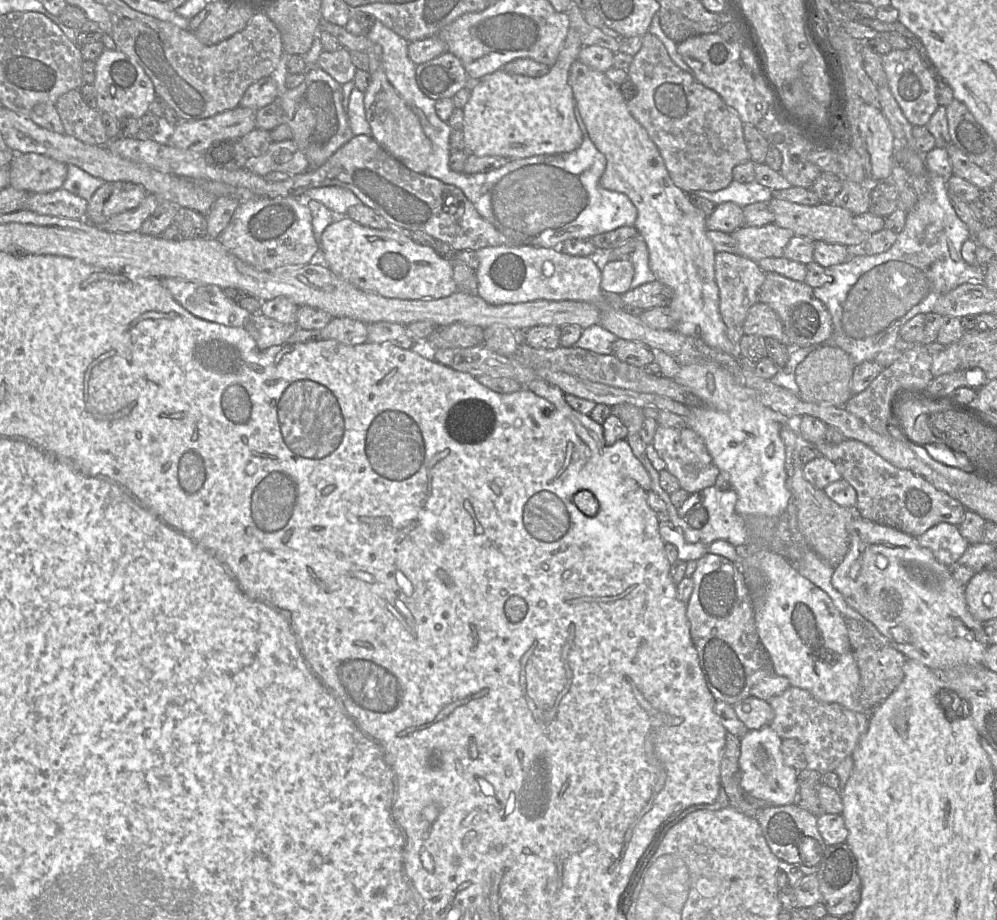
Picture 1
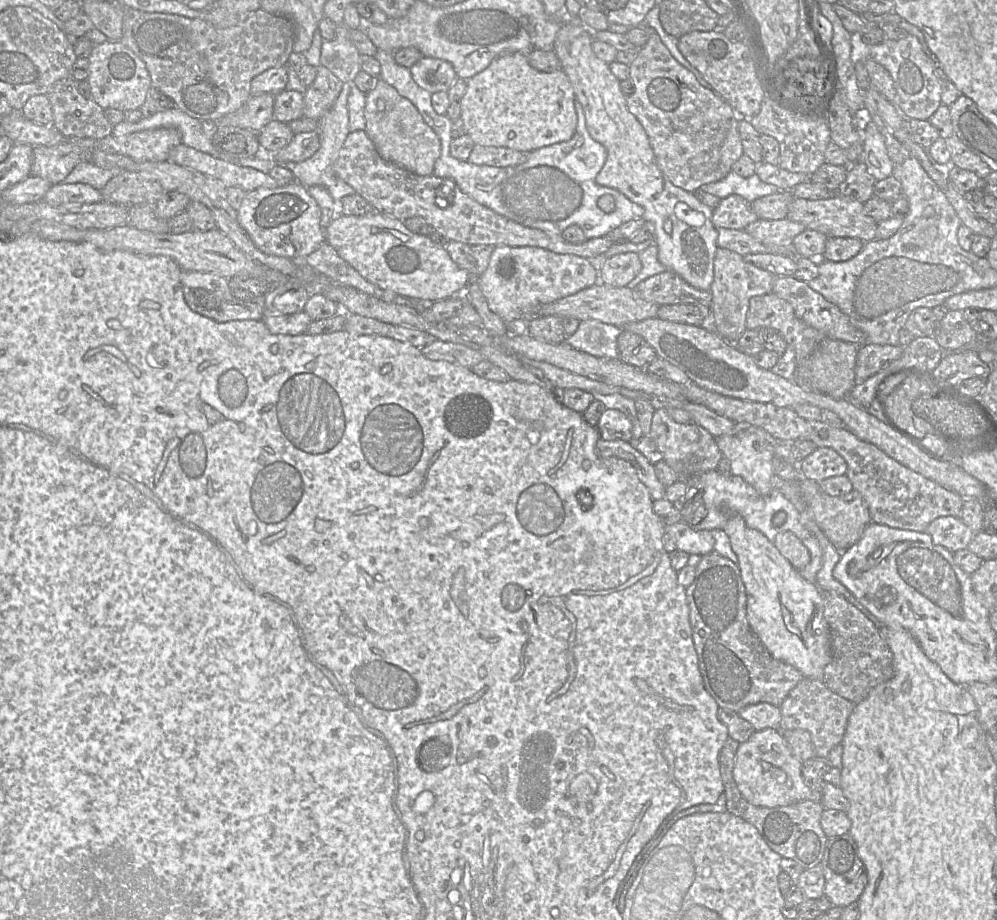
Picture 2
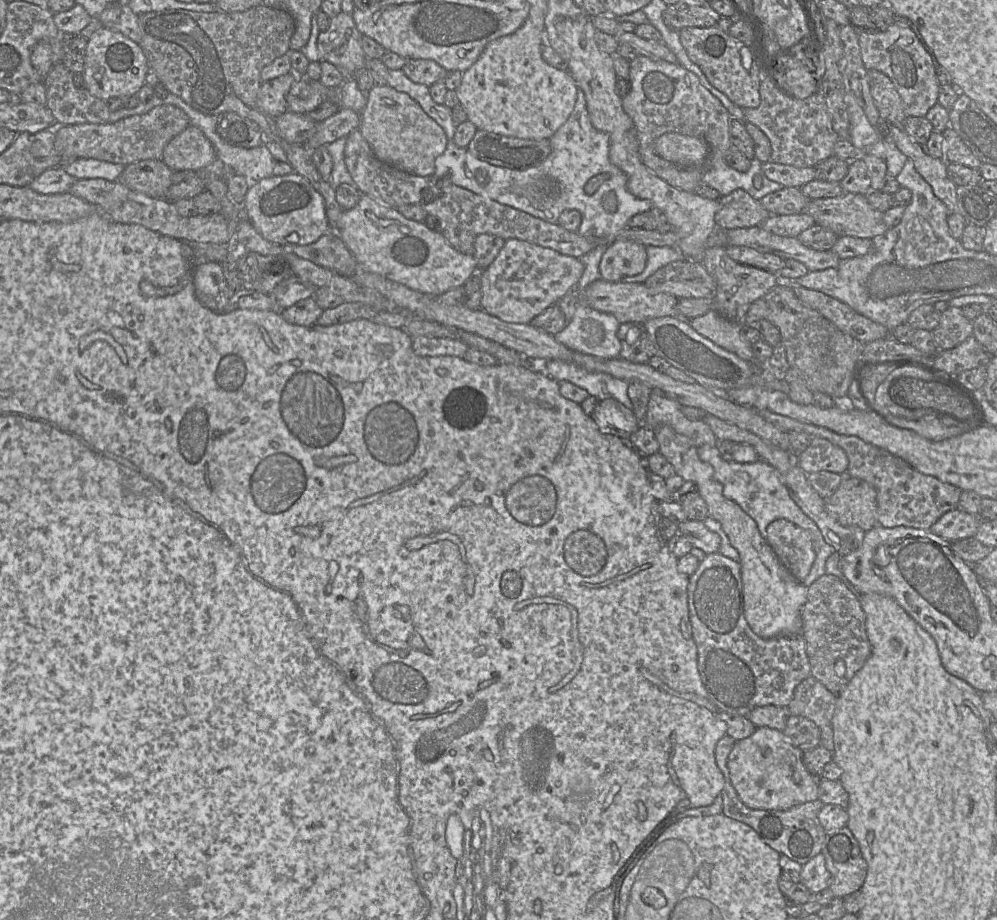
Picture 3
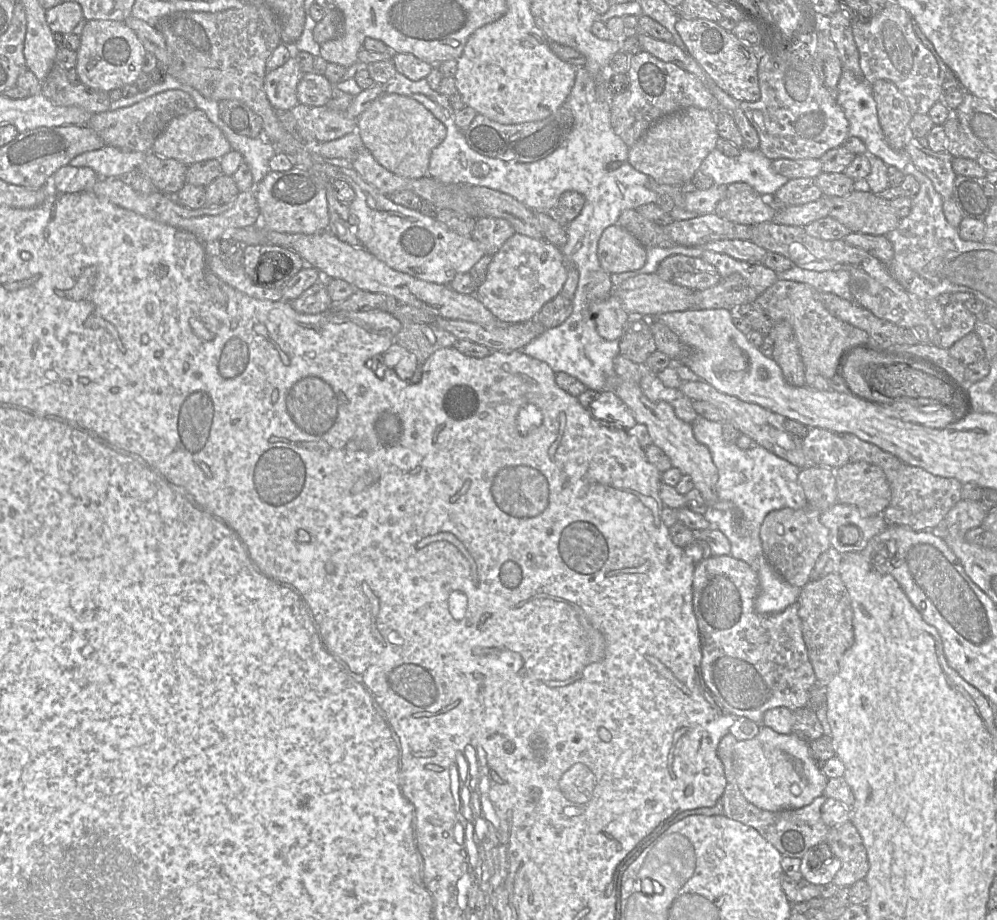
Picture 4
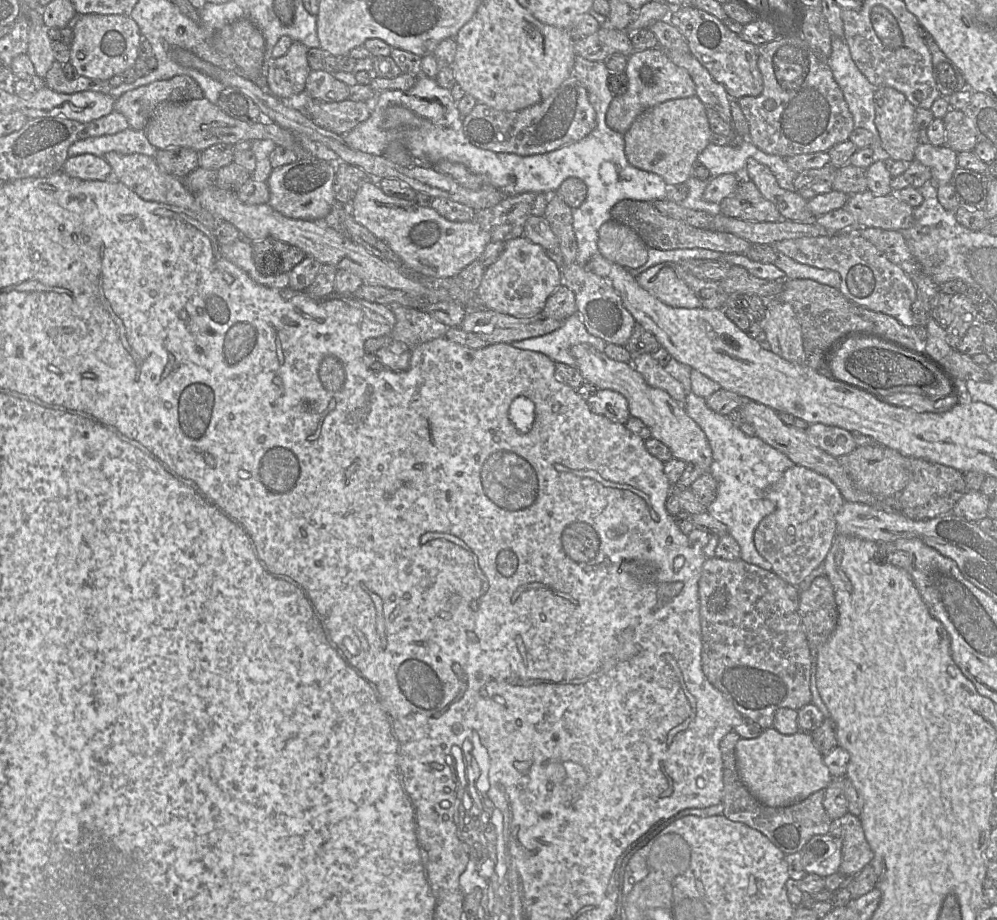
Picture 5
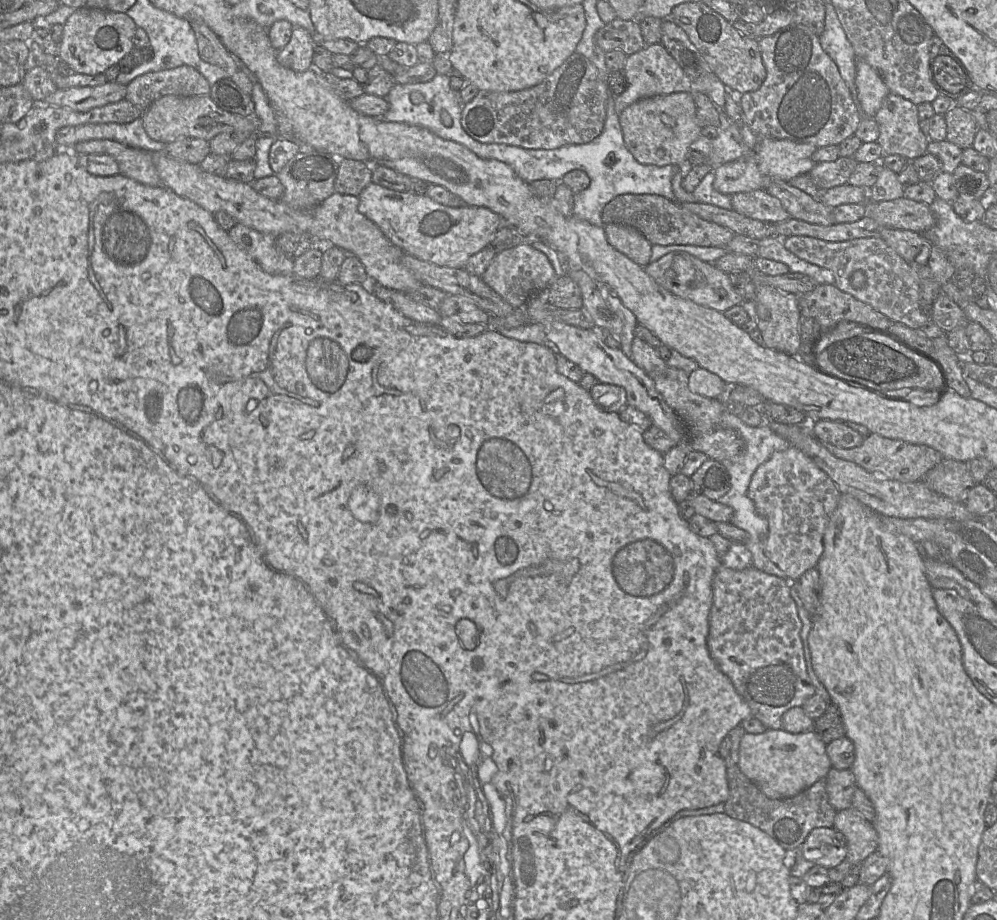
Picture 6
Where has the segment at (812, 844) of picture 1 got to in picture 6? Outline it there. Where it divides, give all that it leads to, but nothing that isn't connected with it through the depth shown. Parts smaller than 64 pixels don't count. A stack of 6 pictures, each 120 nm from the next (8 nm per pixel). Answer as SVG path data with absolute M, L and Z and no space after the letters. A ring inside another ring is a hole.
M741 725L734 727L728 733L731 749L724 761L729 797L724 802L724 812L731 818L748 822L764 831L785 850L800 847L809 833L815 828L833 827L837 811L829 802L825 778L815 782L812 786L793 797L771 799L741 772L739 768L739 747L745 733Z

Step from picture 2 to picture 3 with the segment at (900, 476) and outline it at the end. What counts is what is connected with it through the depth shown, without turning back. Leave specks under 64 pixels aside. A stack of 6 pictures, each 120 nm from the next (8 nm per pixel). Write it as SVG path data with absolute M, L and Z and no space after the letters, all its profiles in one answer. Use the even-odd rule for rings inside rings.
M759 410L758 413L766 421L785 433L790 431L805 432L812 437L827 439L843 449L848 457L849 467L847 474L842 476L862 479L875 488L877 492L877 523L883 527L905 526L930 530L942 515L959 508L962 493L959 487L917 471L907 462L886 450L866 443L856 436L838 434L828 428L803 423L769 410Z

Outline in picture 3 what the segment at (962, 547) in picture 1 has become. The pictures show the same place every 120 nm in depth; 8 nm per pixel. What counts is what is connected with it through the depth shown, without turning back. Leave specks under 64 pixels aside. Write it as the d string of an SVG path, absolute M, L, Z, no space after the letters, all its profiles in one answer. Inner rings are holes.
M957 508L942 515L930 531L950 542L955 542L975 536L981 522L979 515L972 515Z

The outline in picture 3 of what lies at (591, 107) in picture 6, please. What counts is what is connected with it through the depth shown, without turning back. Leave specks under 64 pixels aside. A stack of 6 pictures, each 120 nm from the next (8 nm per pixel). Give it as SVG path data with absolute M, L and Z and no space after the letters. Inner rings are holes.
M477 130L468 145L476 158L491 165L524 170L541 164L551 153L550 139L522 139Z

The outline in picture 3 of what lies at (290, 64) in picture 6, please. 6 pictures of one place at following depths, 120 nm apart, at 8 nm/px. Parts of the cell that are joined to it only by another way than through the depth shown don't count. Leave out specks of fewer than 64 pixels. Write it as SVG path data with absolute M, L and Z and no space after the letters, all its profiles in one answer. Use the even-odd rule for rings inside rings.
M292 71L263 82L258 92L258 107L273 118L284 114L287 111L286 96L297 78L298 76Z

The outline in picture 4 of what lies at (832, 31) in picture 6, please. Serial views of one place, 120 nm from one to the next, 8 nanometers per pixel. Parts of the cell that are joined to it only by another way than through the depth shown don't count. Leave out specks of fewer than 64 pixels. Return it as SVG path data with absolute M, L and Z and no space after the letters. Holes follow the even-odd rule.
M843 69L836 90L836 100L848 120L849 136L861 139L866 146L867 154L880 158L887 166L894 166L903 172L906 165L911 161L910 156L905 150L894 150L887 143L878 120L872 86L864 78L860 79L850 70Z

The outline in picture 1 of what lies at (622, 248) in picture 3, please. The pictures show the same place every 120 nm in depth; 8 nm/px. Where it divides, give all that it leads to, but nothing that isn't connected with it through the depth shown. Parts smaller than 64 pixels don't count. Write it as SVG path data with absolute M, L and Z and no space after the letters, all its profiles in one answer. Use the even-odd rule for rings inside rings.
M630 259L601 261L601 288L604 293L623 295L631 288L634 266Z

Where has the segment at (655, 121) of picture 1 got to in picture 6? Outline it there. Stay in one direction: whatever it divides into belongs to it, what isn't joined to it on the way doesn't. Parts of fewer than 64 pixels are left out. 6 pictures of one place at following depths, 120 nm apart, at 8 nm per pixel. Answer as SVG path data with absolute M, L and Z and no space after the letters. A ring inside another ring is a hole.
M661 43L646 45L640 51L627 56L623 71L627 79L627 88L615 98L614 106L618 114L640 99L676 92L691 92L693 89L691 79Z

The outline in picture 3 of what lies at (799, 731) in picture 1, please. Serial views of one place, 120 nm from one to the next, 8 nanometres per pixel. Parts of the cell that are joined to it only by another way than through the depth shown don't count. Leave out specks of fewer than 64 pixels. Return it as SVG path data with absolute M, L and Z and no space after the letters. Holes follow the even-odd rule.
M811 675L797 685L787 711L789 715L803 716L811 720L819 728L832 726L836 701L837 695Z

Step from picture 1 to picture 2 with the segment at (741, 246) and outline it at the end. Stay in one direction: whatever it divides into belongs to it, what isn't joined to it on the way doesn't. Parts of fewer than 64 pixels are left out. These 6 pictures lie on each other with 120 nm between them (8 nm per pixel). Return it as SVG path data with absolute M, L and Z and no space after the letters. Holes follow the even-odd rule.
M785 218L781 220L758 219L744 230L765 245L791 247L794 238L805 229L803 224Z

